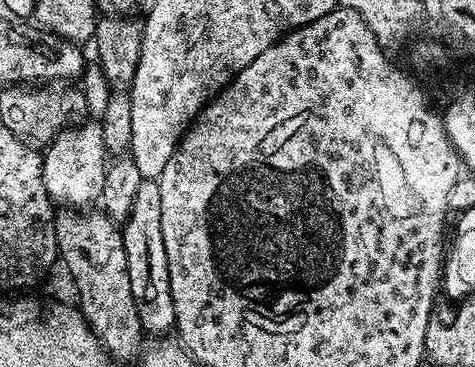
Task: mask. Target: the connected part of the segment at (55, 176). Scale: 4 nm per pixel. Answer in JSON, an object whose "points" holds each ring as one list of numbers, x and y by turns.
{"points":[[89,120,84,124,65,128,48,143,49,151,43,154,43,177,50,199,62,198,73,208,89,208,93,201,105,192,107,151,100,125]]}

